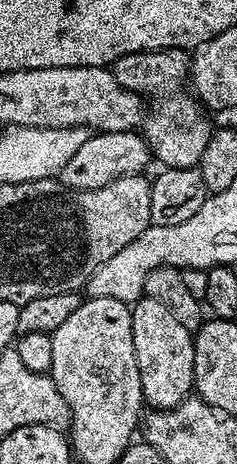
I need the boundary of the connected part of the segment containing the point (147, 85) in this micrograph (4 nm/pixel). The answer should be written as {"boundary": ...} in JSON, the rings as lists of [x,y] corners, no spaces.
{"boundary":[[[159,48],[134,54],[122,54],[111,64],[114,78],[126,90],[153,96],[160,100],[156,109],[145,115],[142,135],[148,143],[148,151],[161,160],[164,168],[197,167],[206,151],[206,142],[210,142],[214,123],[209,109],[205,108],[191,91],[180,92],[190,80],[190,56],[183,48]]]}

